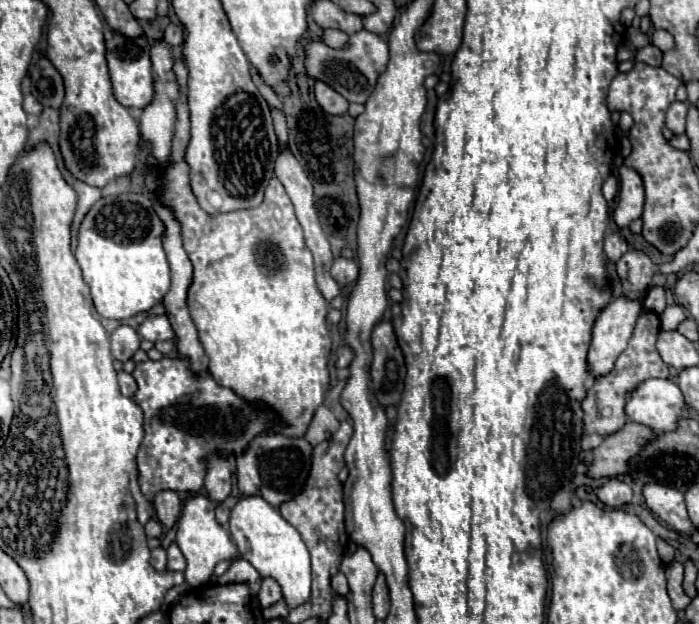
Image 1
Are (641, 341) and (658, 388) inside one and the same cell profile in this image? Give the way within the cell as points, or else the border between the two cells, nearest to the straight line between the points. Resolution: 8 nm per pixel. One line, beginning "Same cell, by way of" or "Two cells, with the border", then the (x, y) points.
Two cells, with the border (627, 420), (624, 409), (627, 403), (627, 394), (632, 389), (635, 389), (640, 383), (651, 378), (671, 377)

